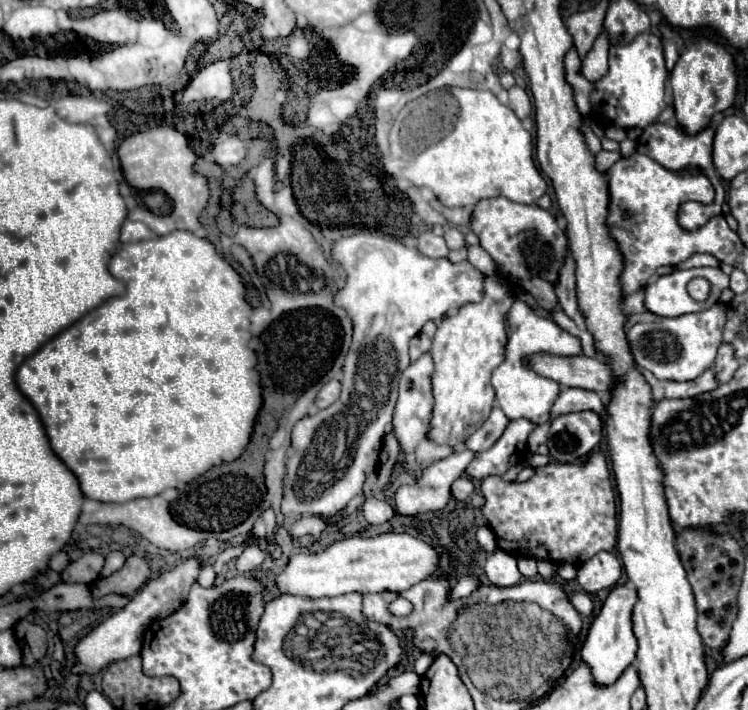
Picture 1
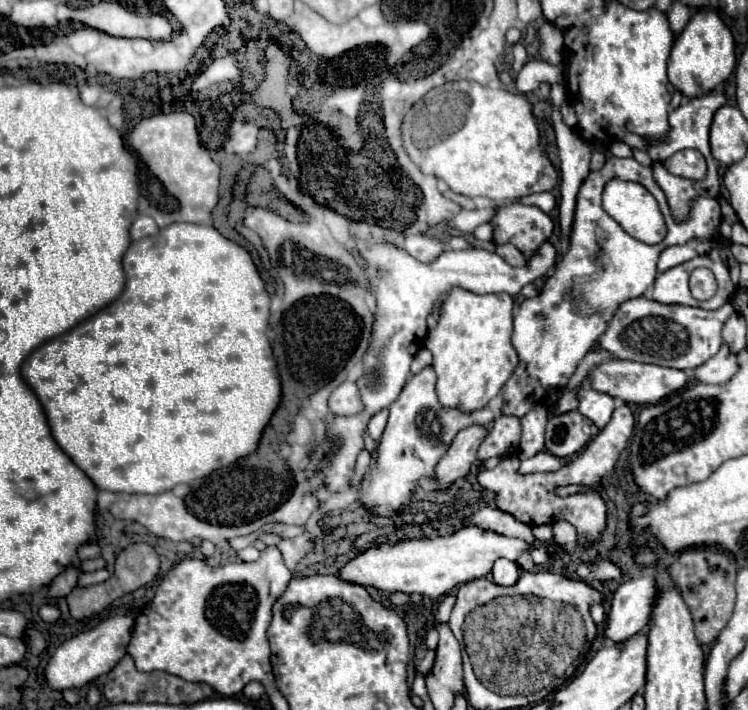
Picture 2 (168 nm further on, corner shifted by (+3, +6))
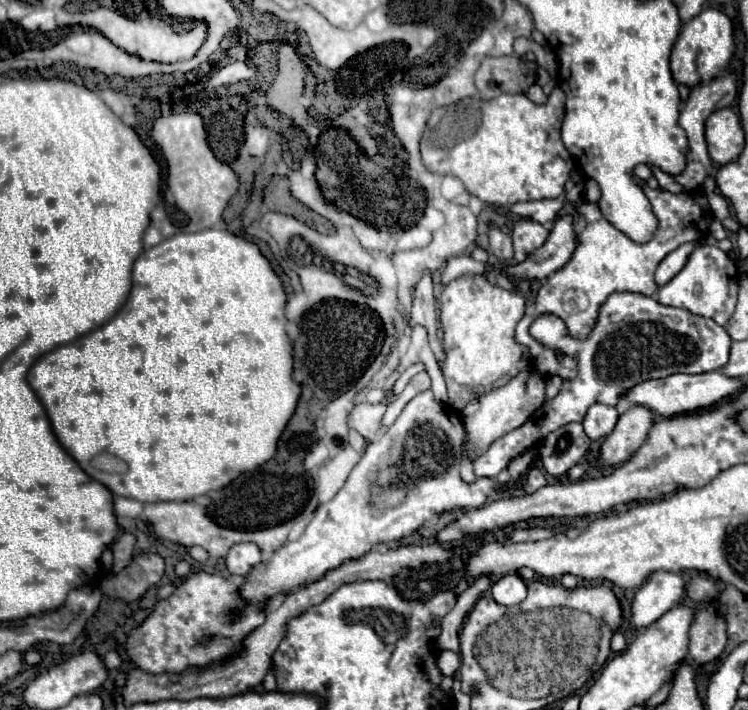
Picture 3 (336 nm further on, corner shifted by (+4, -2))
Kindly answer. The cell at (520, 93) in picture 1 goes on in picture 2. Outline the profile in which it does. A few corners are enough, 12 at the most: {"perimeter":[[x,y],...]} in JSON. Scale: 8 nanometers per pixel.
{"perimeter":[[528,61],[514,79],[518,93],[538,83],[566,83],[566,67]]}

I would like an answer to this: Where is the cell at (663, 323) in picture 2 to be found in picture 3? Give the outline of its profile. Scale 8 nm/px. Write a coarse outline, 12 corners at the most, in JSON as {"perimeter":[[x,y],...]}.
{"perimeter":[[629,291],[587,339],[541,315],[531,335],[577,358],[577,377],[475,457],[495,479],[593,403],[641,381],[729,361],[713,319]]}

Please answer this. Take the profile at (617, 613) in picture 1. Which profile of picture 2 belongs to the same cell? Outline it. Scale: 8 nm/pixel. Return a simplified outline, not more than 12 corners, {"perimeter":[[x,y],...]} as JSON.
{"perimeter":[[654,577],[620,583],[604,637],[624,643],[648,627]]}

